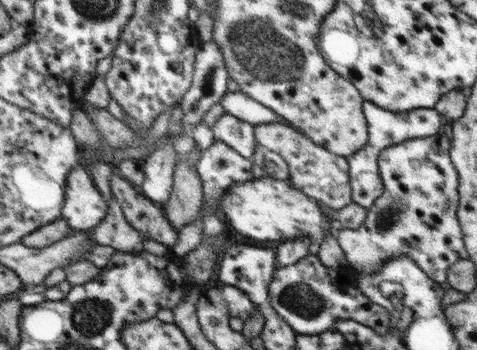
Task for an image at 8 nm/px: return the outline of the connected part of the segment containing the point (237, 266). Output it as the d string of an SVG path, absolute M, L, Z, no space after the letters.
M232 246L220 261L219 280L240 288L260 308L270 304L269 285L276 266L274 249Z

